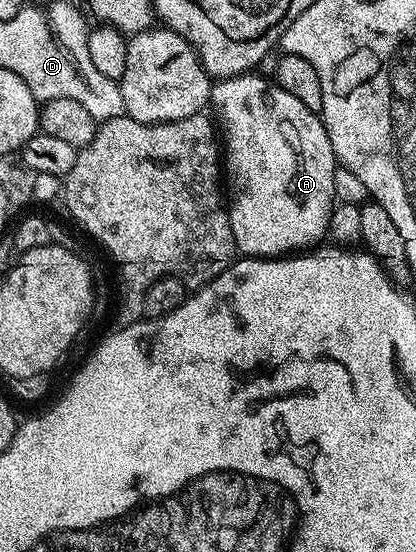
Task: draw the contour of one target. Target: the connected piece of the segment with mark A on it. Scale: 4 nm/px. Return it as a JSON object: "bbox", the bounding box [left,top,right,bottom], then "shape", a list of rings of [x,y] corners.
{"bbox":[209,73,339,259],"shape":[[[261,73],[216,80],[209,92],[209,101],[220,130],[221,127],[225,130],[223,167],[227,179],[233,182],[233,203],[231,199],[227,210],[235,245],[242,256],[271,259],[312,249],[328,236],[329,218],[335,206],[333,178],[339,164],[320,114],[307,109],[307,105],[291,97],[276,81],[268,83],[257,74]]]}

